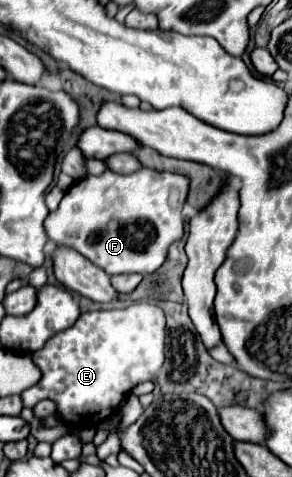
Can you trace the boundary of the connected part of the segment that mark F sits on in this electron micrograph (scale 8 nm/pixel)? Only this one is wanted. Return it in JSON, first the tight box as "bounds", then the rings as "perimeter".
{"bounds":[44,168,188,276],"perimeter":[[[140,168],[132,174],[116,174],[102,172],[100,176],[86,176],[74,182],[64,194],[58,210],[50,212],[44,220],[46,234],[52,242],[74,248],[82,256],[86,256],[92,264],[102,268],[108,276],[114,274],[152,274],[166,260],[166,250],[172,242],[180,240],[184,234],[182,206],[188,194],[188,182],[184,176],[176,176],[172,172],[156,172],[148,168]]]}

